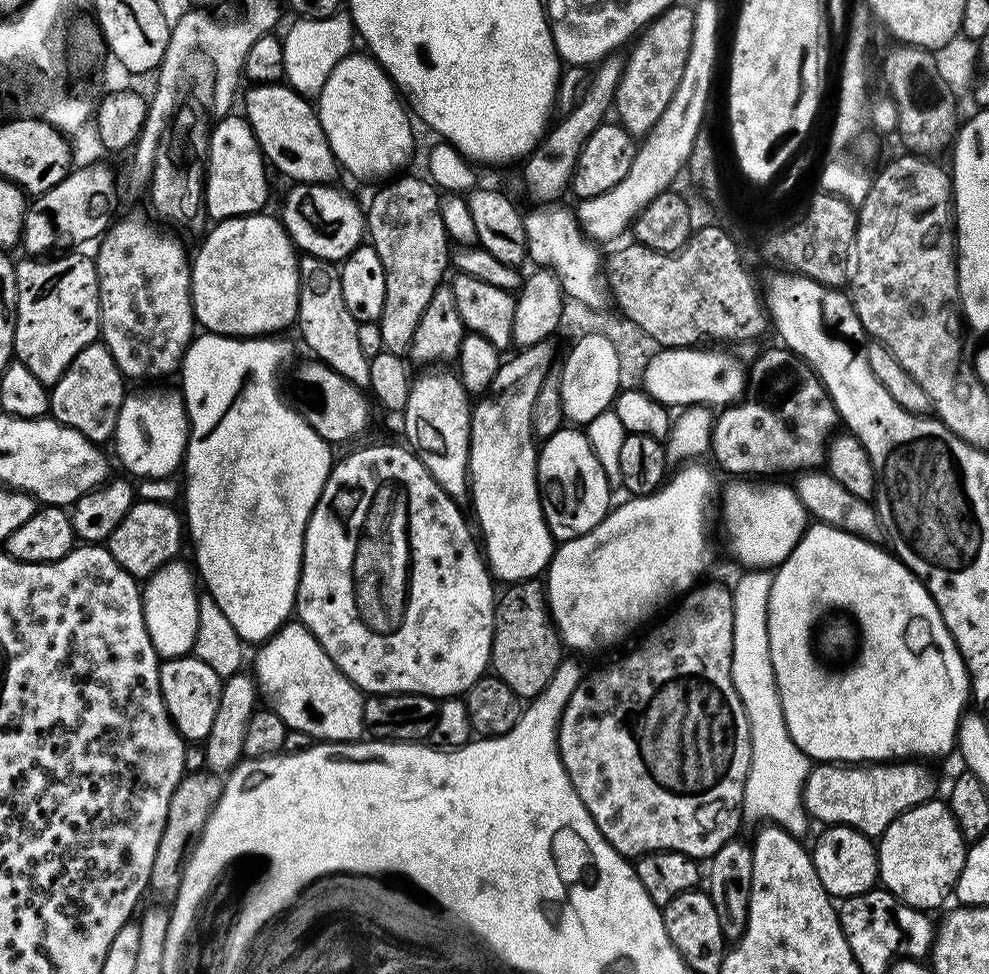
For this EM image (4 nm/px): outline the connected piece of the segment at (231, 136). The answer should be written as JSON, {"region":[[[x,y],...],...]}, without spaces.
{"region":[[[240,114],[222,116],[215,122],[217,124],[210,128],[208,138],[206,183],[203,185],[207,215],[213,221],[219,222],[235,216],[259,213],[263,209],[260,207],[268,200],[269,169],[254,138],[254,130]]]}

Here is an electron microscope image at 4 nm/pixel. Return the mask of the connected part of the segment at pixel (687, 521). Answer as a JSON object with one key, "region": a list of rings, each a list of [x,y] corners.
{"region":[[[688,462],[679,470],[673,471],[667,477],[665,483],[661,484],[655,492],[649,496],[634,496],[625,499],[625,504],[620,504],[611,509],[608,515],[601,520],[598,526],[594,526],[592,532],[582,534],[573,540],[563,541],[553,551],[552,562],[546,569],[546,591],[548,593],[548,611],[552,614],[552,623],[555,624],[557,632],[560,633],[560,642],[565,649],[573,648],[576,652],[592,652],[603,644],[616,644],[627,632],[632,632],[643,620],[648,620],[667,600],[675,601],[683,597],[701,579],[704,567],[712,556],[712,544],[708,541],[708,507],[712,504],[712,495],[716,492],[716,480],[712,472],[704,462]]]}

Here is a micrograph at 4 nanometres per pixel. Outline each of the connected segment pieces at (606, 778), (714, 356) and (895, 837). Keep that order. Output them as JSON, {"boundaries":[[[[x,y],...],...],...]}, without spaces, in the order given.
{"boundaries":[[[[703,584],[693,587],[675,605],[677,608],[665,618],[664,624],[650,629],[648,637],[633,652],[626,653],[621,660],[616,660],[589,676],[587,673],[574,694],[570,694],[570,702],[566,702],[560,715],[560,724],[556,727],[556,749],[560,752],[562,766],[574,790],[578,790],[578,798],[582,798],[582,806],[590,810],[606,842],[610,842],[610,846],[614,846],[614,850],[618,850],[618,854],[626,858],[639,858],[647,852],[681,852],[687,856],[709,858],[722,846],[737,839],[739,833],[736,831],[740,828],[740,820],[742,821],[744,787],[752,761],[752,739],[746,710],[738,698],[738,690],[734,690],[730,674],[734,646],[734,602],[727,587],[724,589],[720,584]]],[[[712,346],[661,348],[644,365],[642,387],[659,404],[665,406],[707,405],[731,406],[746,392],[746,368],[736,356],[715,352]]],[[[933,798],[898,814],[879,836],[876,844],[878,880],[906,906],[921,910],[943,909],[944,899],[955,893],[967,853],[968,844],[958,822],[954,822],[954,814],[943,799]]]]}

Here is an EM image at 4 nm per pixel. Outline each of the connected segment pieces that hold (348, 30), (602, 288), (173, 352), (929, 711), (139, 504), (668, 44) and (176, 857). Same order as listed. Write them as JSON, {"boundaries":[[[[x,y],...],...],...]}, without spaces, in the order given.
{"boundaries":[[[[337,14],[330,18],[318,18],[317,20],[300,18],[295,22],[297,24],[289,26],[289,36],[286,36],[284,40],[284,74],[287,83],[301,96],[312,98],[322,90],[334,66],[353,51],[352,17],[347,14]]],[[[536,206],[532,213],[524,216],[526,238],[529,242],[534,241],[530,248],[531,259],[540,260],[536,262],[541,267],[547,267],[555,273],[567,297],[580,300],[593,309],[605,309],[610,294],[602,275],[602,252],[600,256],[599,247],[581,231],[575,213],[570,208],[560,206]]],[[[140,212],[119,220],[120,217],[100,237],[94,251],[100,291],[100,340],[114,354],[115,364],[127,379],[173,375],[179,369],[185,350],[192,343],[198,328],[192,309],[190,252],[184,249],[175,231],[159,232],[155,228],[157,225]]],[[[816,522],[805,528],[794,550],[778,565],[772,577],[768,603],[768,633],[770,662],[774,666],[778,698],[782,702],[782,714],[786,718],[786,730],[790,730],[790,738],[794,738],[796,745],[816,762],[899,762],[905,758],[928,758],[924,756],[940,756],[948,751],[951,753],[956,746],[960,717],[969,707],[965,653],[954,642],[924,583],[901,560],[897,560],[891,551],[883,552],[880,546],[879,543],[863,540],[860,536],[843,532],[829,524]]],[[[141,500],[133,503],[132,509],[118,522],[114,534],[106,541],[108,553],[131,576],[147,578],[154,574],[163,564],[177,559],[181,555],[180,543],[185,543],[186,528],[179,511],[172,509],[171,503],[163,500]]],[[[673,3],[672,7],[660,13],[647,25],[631,45],[632,53],[627,53],[624,73],[616,91],[614,112],[615,115],[620,115],[619,123],[627,132],[632,133],[633,137],[640,138],[651,132],[678,89],[678,82],[682,79],[687,55],[690,53],[694,16],[689,5]]],[[[211,770],[203,771],[189,771],[185,774],[170,798],[170,810],[166,810],[166,826],[162,826],[162,839],[158,841],[158,851],[154,853],[154,866],[150,870],[148,883],[151,895],[154,894],[160,899],[157,901],[175,901],[182,886],[182,874],[190,849],[199,840],[200,833],[204,831],[206,822],[224,789],[221,777],[217,773]]]]}

